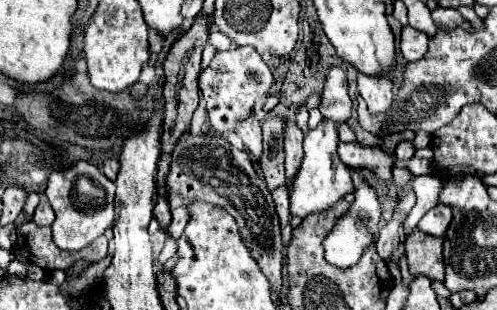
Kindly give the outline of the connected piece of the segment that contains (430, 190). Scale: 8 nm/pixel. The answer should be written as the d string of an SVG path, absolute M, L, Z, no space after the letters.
M419 175L413 179L413 191L417 195L417 203L403 223L403 227L407 231L413 229L433 205L437 205L437 193L441 191L441 185L443 185L443 181L435 175Z

